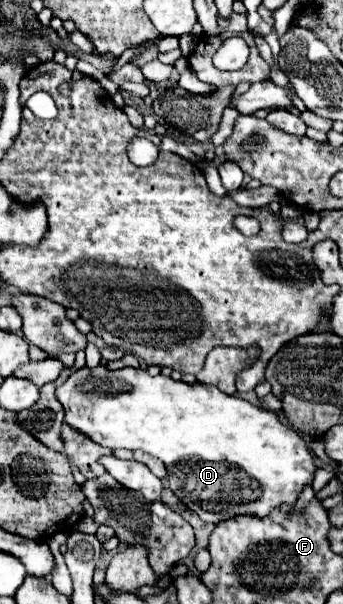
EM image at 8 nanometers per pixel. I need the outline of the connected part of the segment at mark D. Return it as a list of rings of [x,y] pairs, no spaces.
[[[98,365],[94,369],[84,367],[74,371],[64,385],[58,387],[58,401],[66,409],[66,423],[92,437],[92,441],[100,443],[102,447],[130,451],[142,449],[162,459],[168,469],[170,489],[174,495],[210,525],[218,525],[240,515],[262,519],[280,505],[294,505],[304,487],[312,485],[318,469],[302,435],[284,425],[276,413],[256,407],[240,397],[226,395],[212,385],[186,385],[164,375],[150,377],[142,367],[110,371]]]

